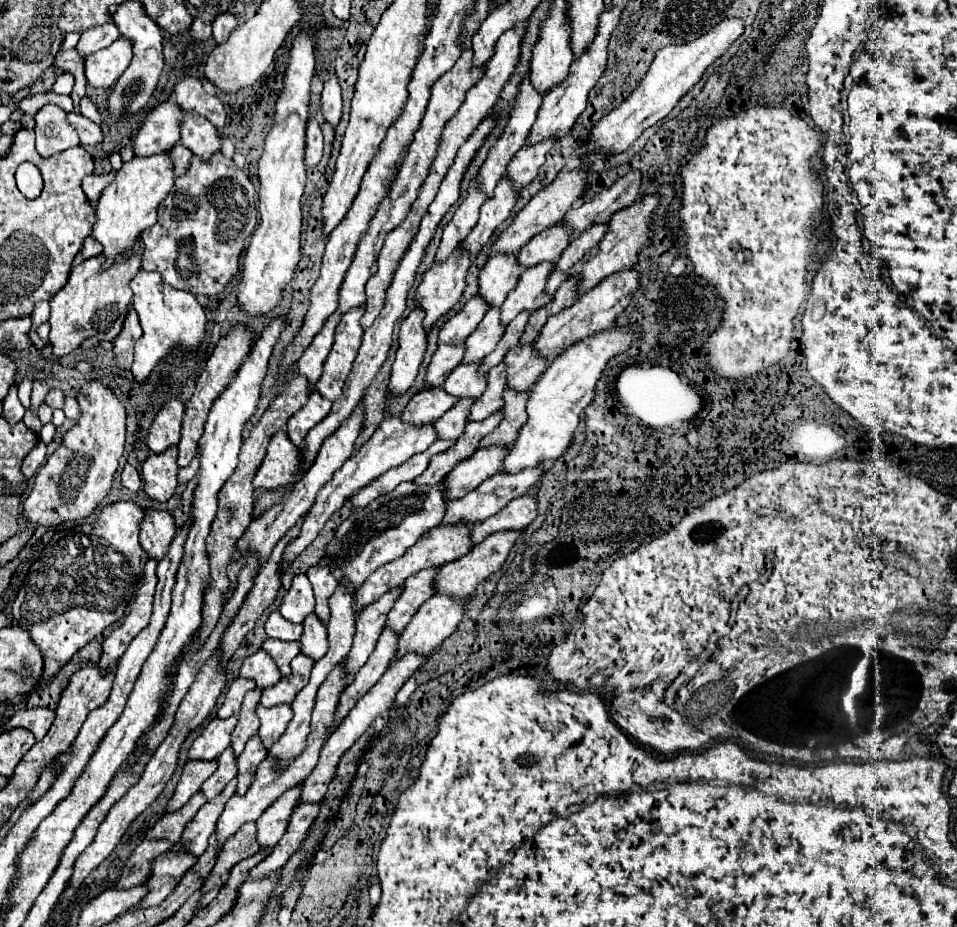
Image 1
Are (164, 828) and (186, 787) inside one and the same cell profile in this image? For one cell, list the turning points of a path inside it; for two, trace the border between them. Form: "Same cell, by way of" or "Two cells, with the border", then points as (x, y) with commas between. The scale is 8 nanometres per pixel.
Two cells, with the border (165, 813), (179, 810), (191, 797), (194, 797), (194, 794), (199, 793)

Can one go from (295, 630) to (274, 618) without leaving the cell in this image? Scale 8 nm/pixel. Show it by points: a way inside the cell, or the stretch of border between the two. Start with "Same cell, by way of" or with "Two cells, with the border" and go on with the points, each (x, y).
Same cell, by way of (296, 634), (293, 636)

